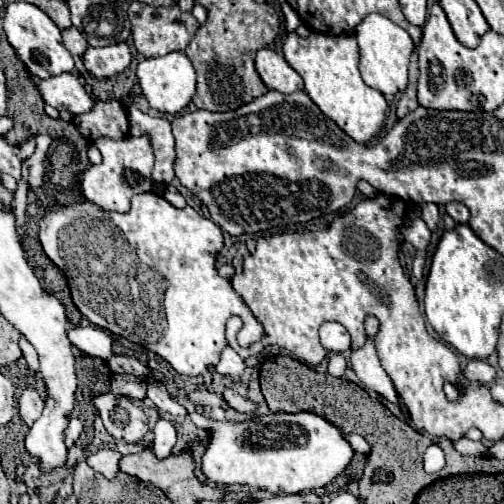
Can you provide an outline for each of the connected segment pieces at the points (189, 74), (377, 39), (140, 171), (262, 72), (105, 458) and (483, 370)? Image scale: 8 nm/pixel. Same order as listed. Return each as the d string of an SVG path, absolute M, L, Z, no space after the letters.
M180 51L168 53L164 57L156 57L156 59L140 61L136 75L150 107L164 115L178 115L180 111L184 111L196 93L196 71L190 59Z
M370 13L358 27L356 39L360 45L360 73L366 85L378 89L384 95L402 93L408 85L408 63L414 49L410 35L384 15Z
M148 135L124 137L120 141L112 141L110 137L98 137L94 143L100 149L104 161L100 165L92 165L84 173L82 195L106 211L128 213L132 195L152 191L154 153L152 153L152 145L150 145L150 137Z
M260 49L256 55L256 71L268 89L280 93L294 93L304 89L302 77L286 63L282 55L272 49Z
M100 449L100 451L92 453L92 455L88 455L86 463L88 463L94 471L102 473L106 479L112 481L112 479L116 479L120 457L122 457L122 453L118 453L118 451L114 451L114 449Z
M472 359L468 361L468 365L464 367L464 377L470 381L470 383L488 383L496 377L496 371L492 365L488 365L486 361L480 361L480 359Z

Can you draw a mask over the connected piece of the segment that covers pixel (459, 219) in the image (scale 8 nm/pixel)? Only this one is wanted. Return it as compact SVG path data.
M448 203L448 205L446 205L446 211L448 211L448 215L450 215L458 225L466 225L468 219L470 219L470 211L468 211L462 203Z

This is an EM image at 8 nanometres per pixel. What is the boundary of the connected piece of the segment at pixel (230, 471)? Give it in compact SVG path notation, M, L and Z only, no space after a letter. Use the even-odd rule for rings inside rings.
M196 411L189 415L192 423L198 429L210 433L200 467L202 467L202 473L206 475L208 483L214 483L214 485L250 485L250 487L256 487L256 489L262 489L268 493L300 495L306 491L316 491L316 489L332 483L338 475L342 475L342 471L348 467L348 463L354 457L354 451L344 441L342 431L314 413L276 411L276 413L260 415L254 419L246 419L240 423L216 421L216 419L210 419Z

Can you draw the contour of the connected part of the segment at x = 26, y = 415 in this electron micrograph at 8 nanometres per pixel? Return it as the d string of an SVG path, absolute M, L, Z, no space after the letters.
M32 387L24 389L22 395L20 395L20 399L18 399L18 411L20 411L22 421L24 421L26 425L32 425L32 423L40 417L42 405L44 405L44 401L42 401L42 397L38 395L36 389L32 389Z

